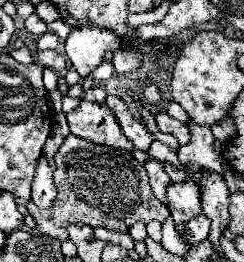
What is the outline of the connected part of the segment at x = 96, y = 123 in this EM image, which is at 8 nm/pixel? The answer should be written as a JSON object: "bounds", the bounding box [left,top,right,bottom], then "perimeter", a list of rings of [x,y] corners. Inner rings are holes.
{"bounds":[67,100,133,150],"perimeter":[[[81,100],[75,110],[67,114],[67,124],[71,134],[87,138],[95,144],[105,144],[111,148],[133,150],[131,142],[123,136],[113,112],[105,104],[93,104]]]}

